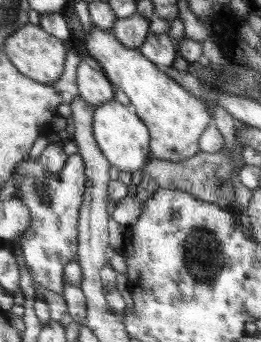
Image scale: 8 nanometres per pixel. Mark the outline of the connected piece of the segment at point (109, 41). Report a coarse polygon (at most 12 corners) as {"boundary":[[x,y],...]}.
{"boundary":[[112,30],[83,42],[150,131],[152,156],[199,152],[207,108]]}

